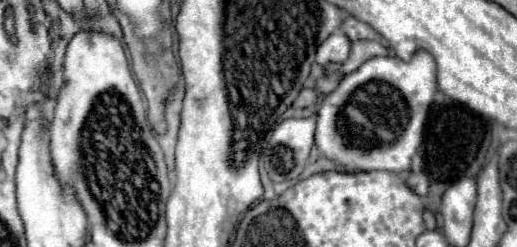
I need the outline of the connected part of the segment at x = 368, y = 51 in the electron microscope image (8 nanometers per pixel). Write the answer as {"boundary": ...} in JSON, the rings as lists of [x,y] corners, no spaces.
{"boundary":[[[355,41],[351,57],[339,67],[339,71],[343,75],[349,75],[355,69],[359,69],[367,59],[373,59],[375,55],[387,55],[387,47],[383,47],[379,41]]]}

